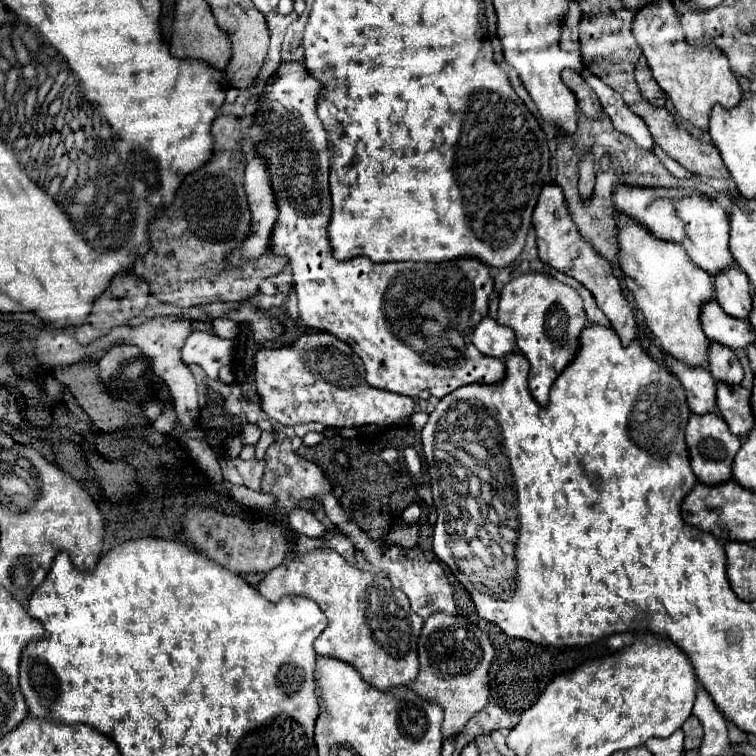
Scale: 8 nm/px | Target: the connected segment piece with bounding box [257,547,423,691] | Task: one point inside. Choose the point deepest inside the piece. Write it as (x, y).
(371, 626)

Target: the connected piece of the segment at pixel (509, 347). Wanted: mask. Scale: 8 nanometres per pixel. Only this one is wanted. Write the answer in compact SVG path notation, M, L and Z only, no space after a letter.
M485 317L473 331L473 345L485 355L503 359L515 349L515 339L509 327L501 327L495 319Z

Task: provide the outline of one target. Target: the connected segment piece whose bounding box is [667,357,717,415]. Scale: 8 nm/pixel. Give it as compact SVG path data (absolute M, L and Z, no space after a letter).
M667 357L667 363L673 375L677 375L679 381L683 383L691 411L697 415L713 413L717 409L717 395L715 395L717 383L713 375L709 375L709 369L707 367L687 367L685 363L675 361L671 357Z

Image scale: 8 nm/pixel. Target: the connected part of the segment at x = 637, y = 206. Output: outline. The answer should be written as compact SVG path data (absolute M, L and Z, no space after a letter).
M617 185L613 191L615 211L637 219L643 227L649 227L657 239L679 243L685 247L693 263L707 271L711 277L721 275L735 265L735 259L729 251L729 219L725 209L709 195L697 193L691 189L641 189Z

